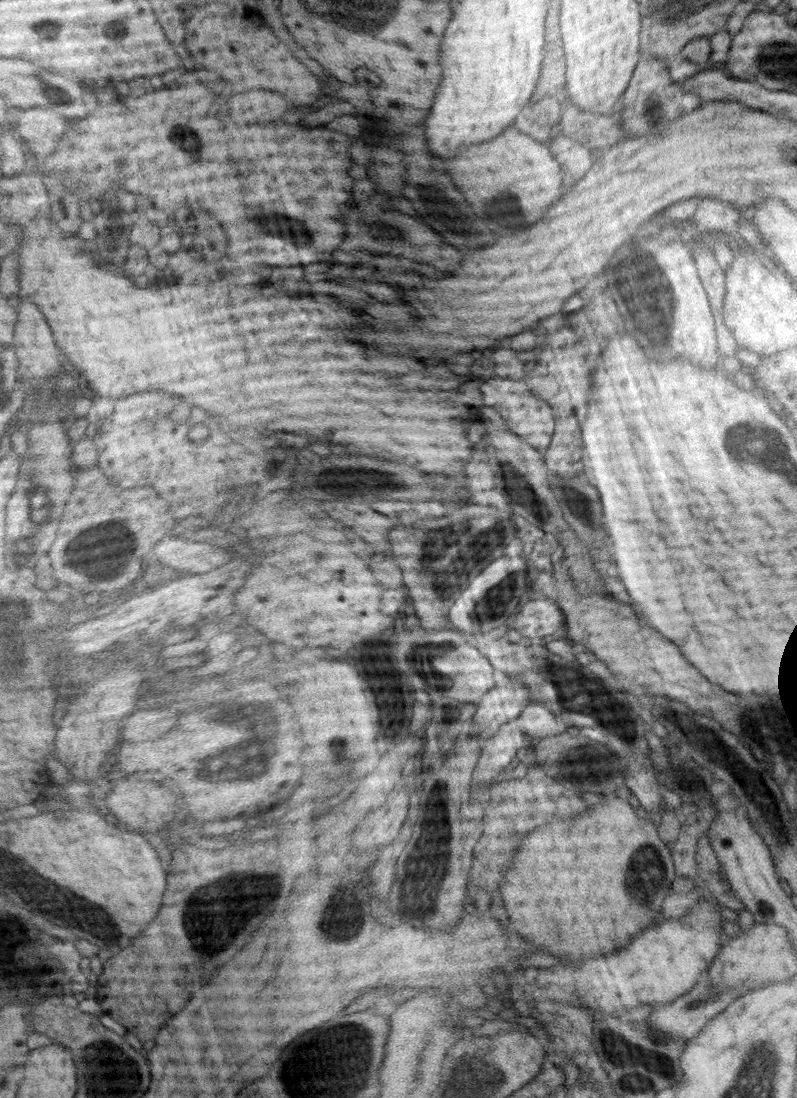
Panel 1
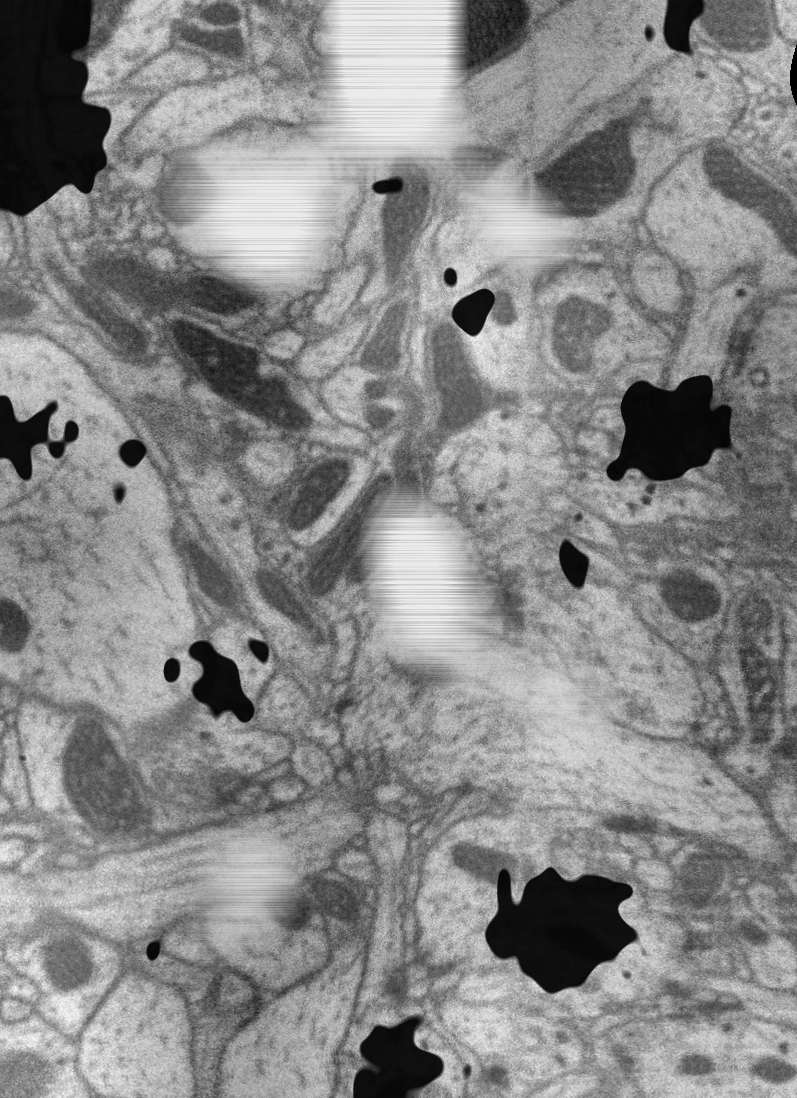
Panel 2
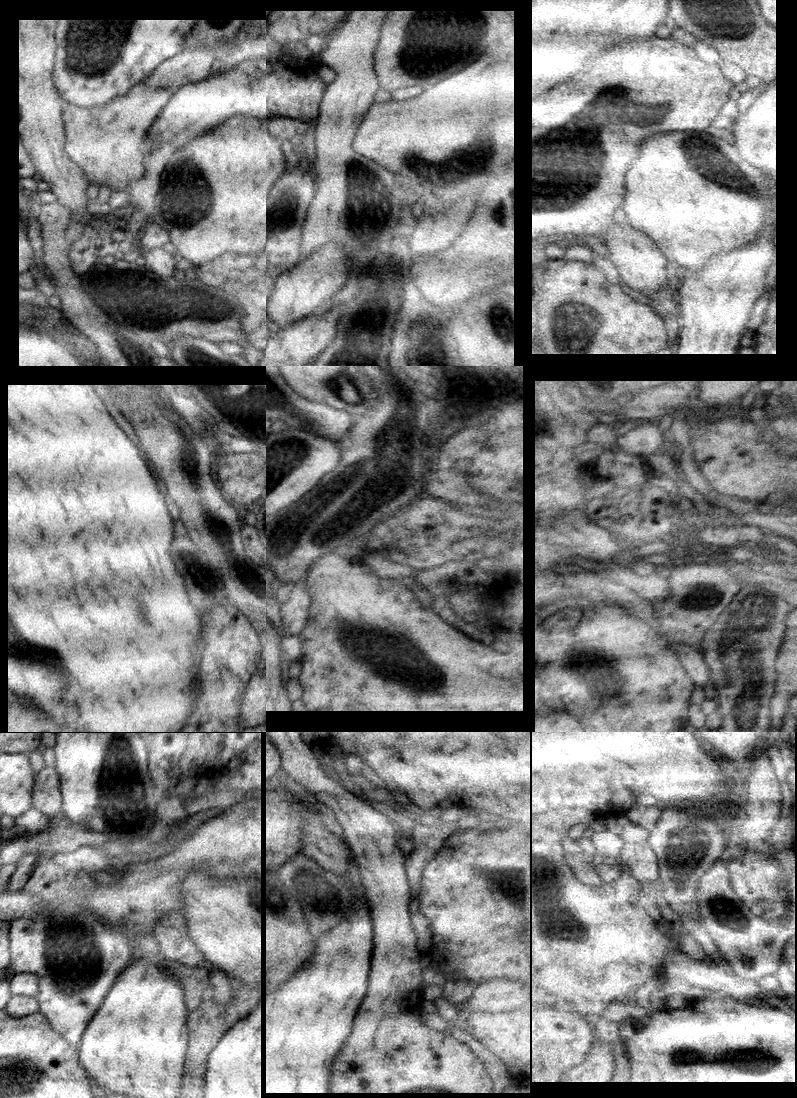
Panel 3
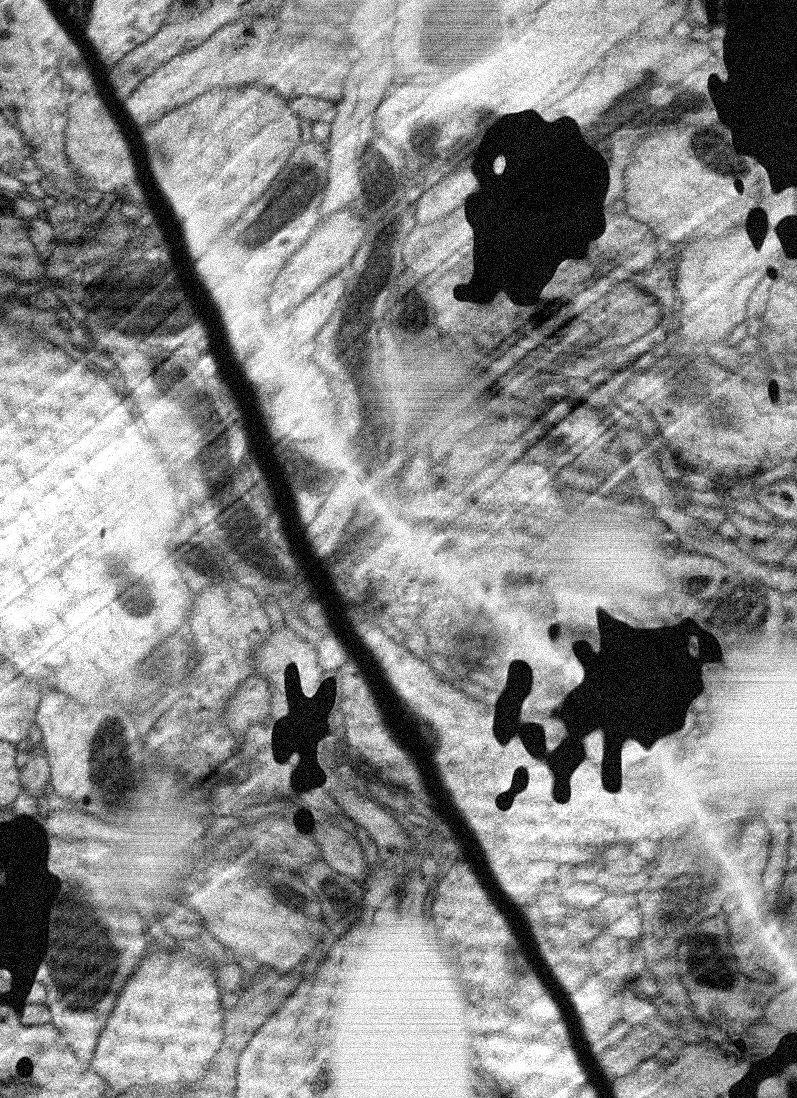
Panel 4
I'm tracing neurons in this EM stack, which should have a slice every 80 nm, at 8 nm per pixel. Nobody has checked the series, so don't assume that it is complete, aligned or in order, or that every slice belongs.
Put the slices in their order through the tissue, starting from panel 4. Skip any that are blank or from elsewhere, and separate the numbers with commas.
4, 3, 2, 1

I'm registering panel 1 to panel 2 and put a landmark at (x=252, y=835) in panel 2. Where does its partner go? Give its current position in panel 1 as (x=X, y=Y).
(x=549, y=291)

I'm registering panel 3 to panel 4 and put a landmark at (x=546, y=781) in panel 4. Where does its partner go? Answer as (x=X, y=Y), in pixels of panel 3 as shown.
(x=558, y=732)

